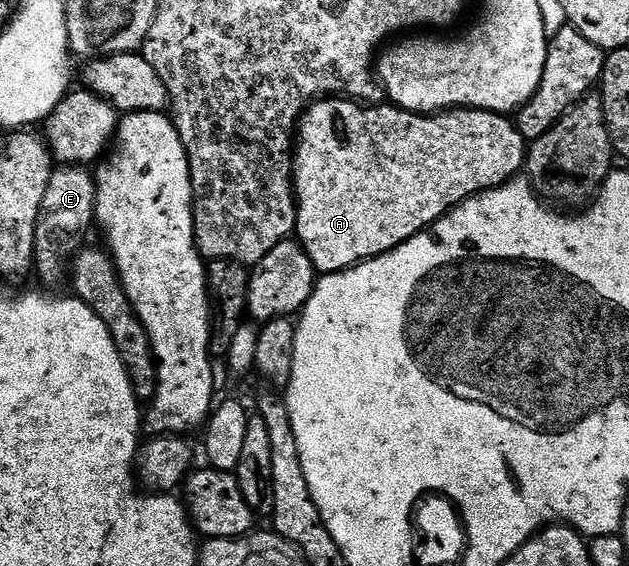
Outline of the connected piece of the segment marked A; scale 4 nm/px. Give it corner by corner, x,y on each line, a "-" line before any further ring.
328,95
322,99
316,99
307,106
297,126
297,144
293,150
293,176
295,179
296,203
294,236
309,255
309,259
315,264
316,270
318,270
320,274
339,273
343,269
351,269
353,266
358,265
360,261
368,261
370,257
380,257
382,253
387,253
389,250
397,248
397,246
408,241
413,235
417,235
421,230
428,229
437,219
444,217
448,211
460,205
462,201
466,201
468,197
474,197
475,194
482,193
484,189
496,189
498,185
503,185
507,181
518,178
521,170
524,168
528,148
528,142
520,135
514,120
508,119
504,114
490,113
484,109
448,109
441,113
428,115
425,113
411,113
407,109
400,109
399,106
390,103
371,103
366,105
354,99
348,99
342,95

